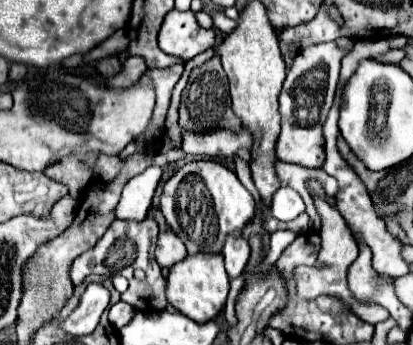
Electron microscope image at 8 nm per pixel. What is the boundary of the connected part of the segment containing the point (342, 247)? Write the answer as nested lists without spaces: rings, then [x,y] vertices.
[[[306,186],[306,190],[310,192],[310,196],[312,196],[312,200],[314,200],[314,206],[316,206],[316,212],[318,212],[320,218],[322,218],[322,226],[320,226],[322,250],[320,250],[318,260],[316,260],[314,266],[300,266],[300,268],[296,268],[294,276],[296,276],[296,284],[298,284],[298,296],[300,296],[300,298],[306,298],[306,300],[312,300],[312,298],[316,298],[316,296],[320,296],[320,294],[332,294],[332,296],[338,296],[340,300],[344,300],[360,320],[364,320],[364,322],[368,322],[368,324],[384,322],[384,320],[388,318],[388,310],[382,308],[382,306],[378,306],[378,304],[358,302],[358,300],[350,294],[350,288],[348,288],[348,284],[346,284],[346,266],[350,266],[352,260],[358,258],[358,244],[356,244],[354,236],[352,236],[352,232],[348,230],[344,218],[342,218],[340,212],[338,212],[334,206],[330,206],[324,198],[314,196],[308,186]]]

